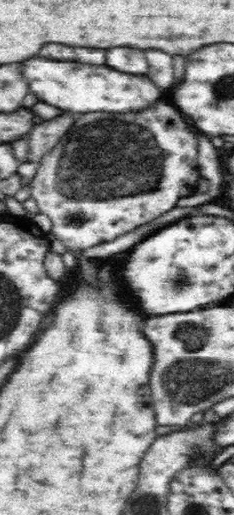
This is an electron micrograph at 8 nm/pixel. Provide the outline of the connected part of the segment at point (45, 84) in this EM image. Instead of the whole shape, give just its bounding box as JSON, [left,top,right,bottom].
[21,56,161,112]

